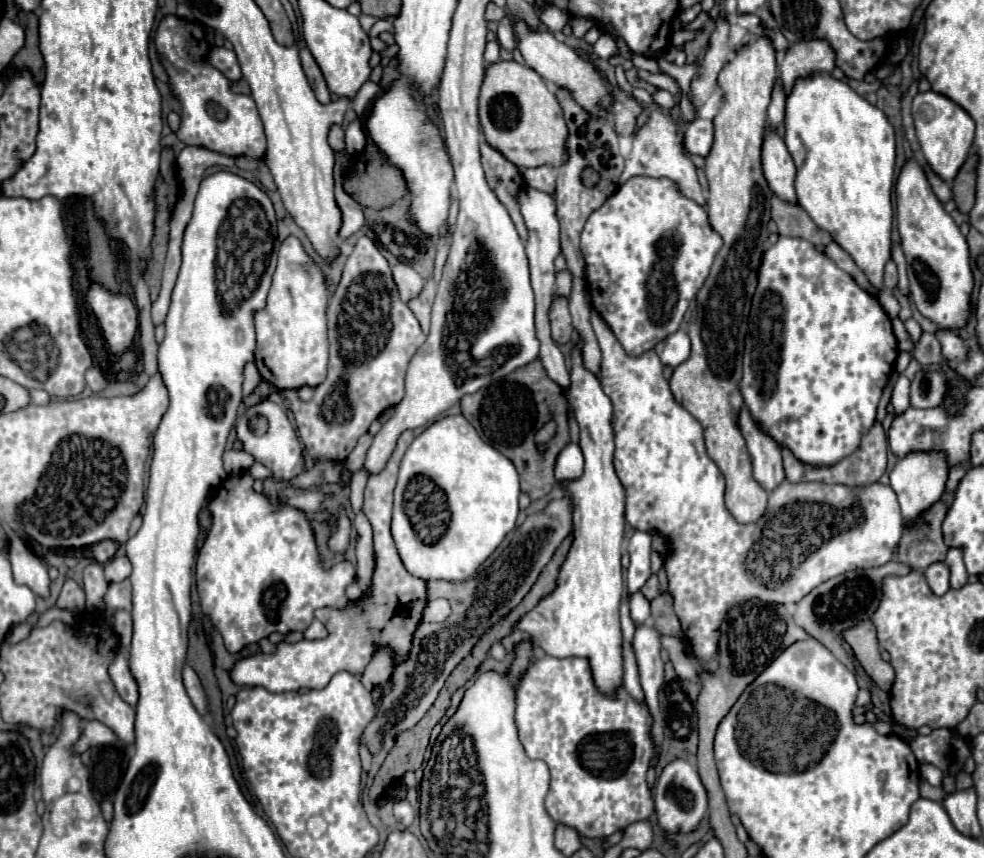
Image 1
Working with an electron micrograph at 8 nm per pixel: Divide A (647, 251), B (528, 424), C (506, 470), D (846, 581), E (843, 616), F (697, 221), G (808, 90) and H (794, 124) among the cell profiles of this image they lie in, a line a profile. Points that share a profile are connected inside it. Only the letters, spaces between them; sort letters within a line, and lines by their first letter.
A F
B
C
D E
G H

